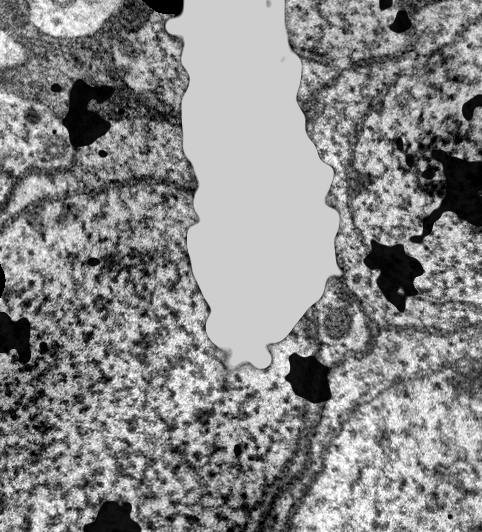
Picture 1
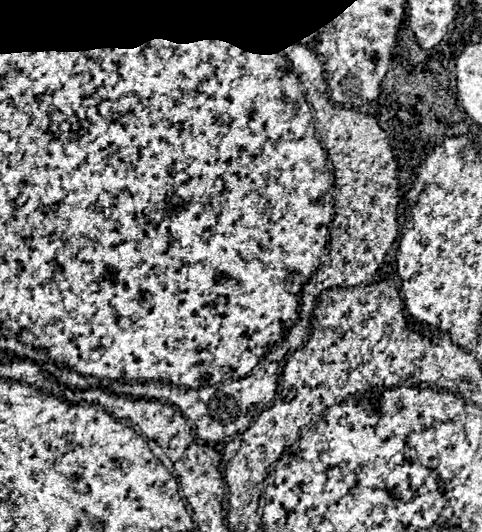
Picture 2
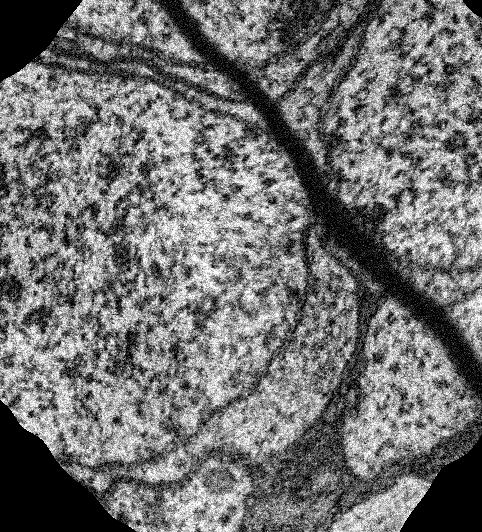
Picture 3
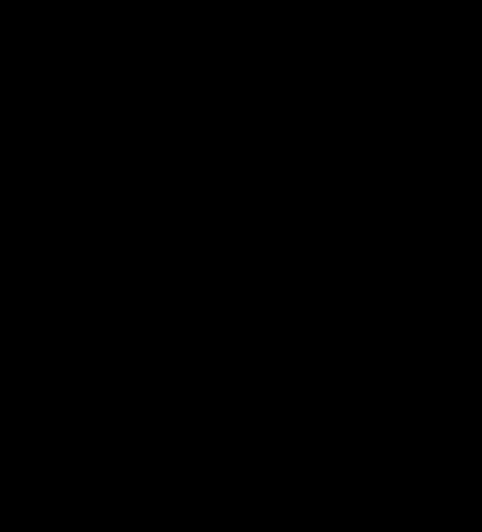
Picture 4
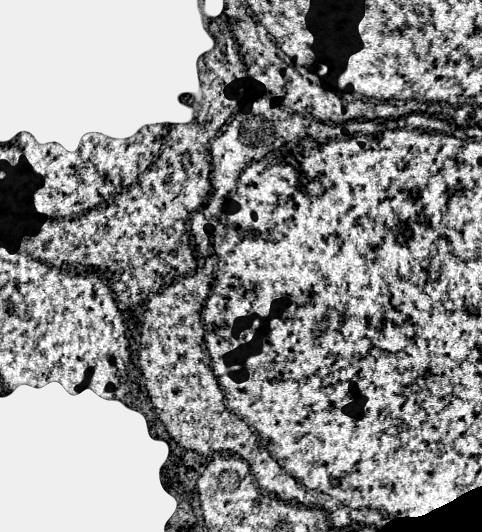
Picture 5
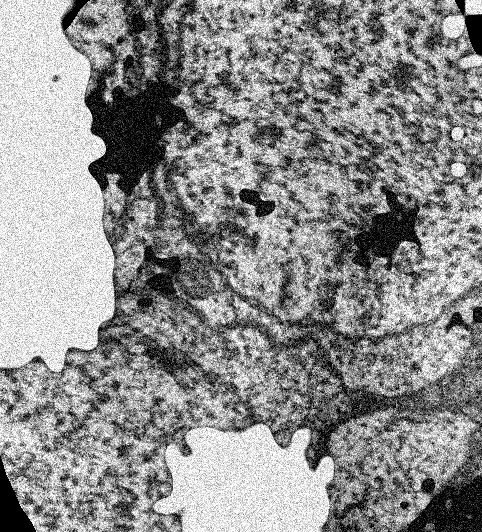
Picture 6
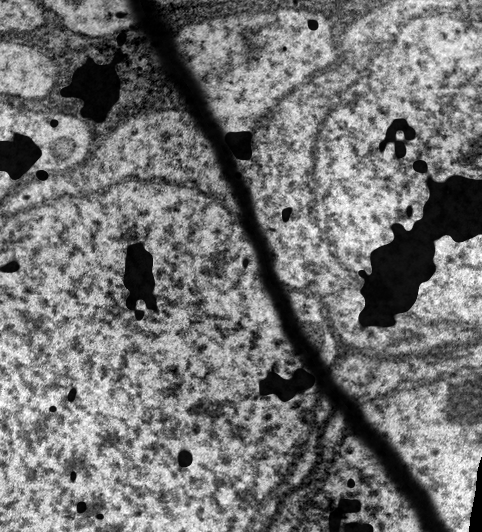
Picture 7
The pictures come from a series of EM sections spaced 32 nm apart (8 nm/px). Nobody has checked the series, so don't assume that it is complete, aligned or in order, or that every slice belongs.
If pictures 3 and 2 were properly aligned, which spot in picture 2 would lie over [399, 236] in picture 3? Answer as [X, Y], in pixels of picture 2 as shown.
[404, 399]

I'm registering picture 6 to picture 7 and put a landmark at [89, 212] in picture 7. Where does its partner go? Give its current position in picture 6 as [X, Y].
[461, 281]

